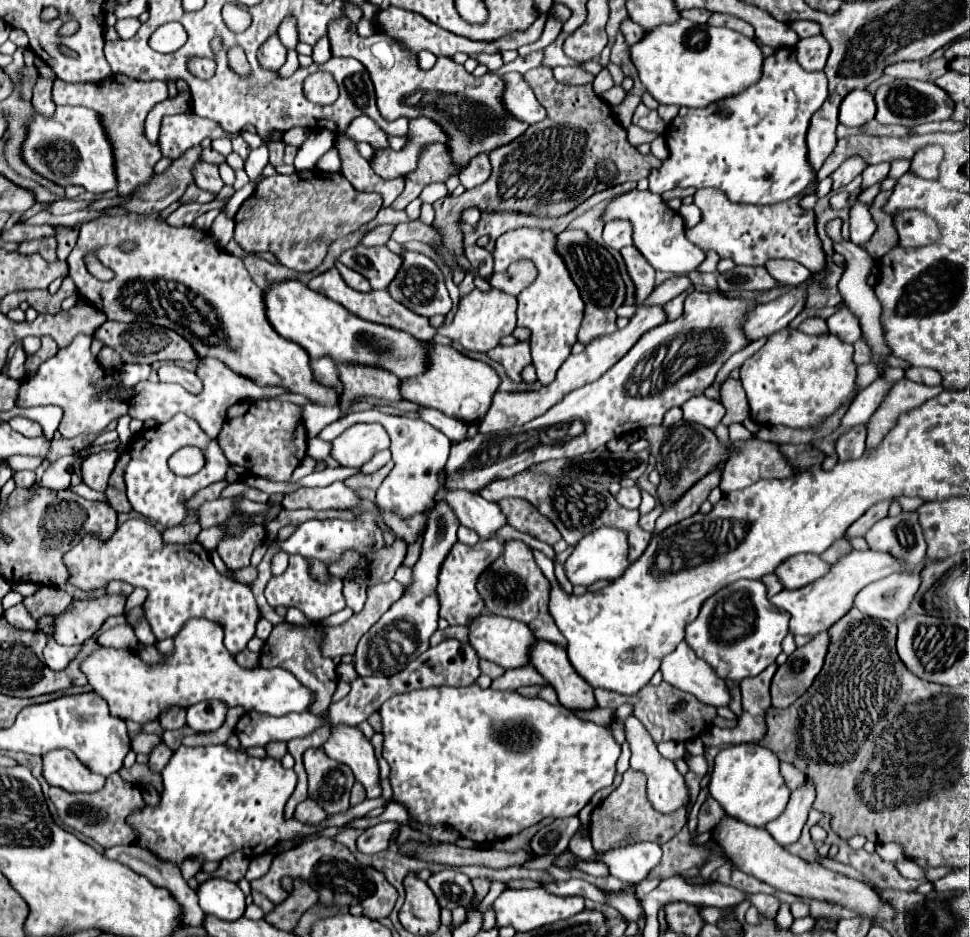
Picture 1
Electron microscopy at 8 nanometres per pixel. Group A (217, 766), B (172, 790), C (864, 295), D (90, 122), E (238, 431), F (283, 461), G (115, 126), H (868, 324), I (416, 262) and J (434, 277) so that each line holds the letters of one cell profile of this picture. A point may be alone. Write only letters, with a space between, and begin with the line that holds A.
A B
C H
D
E F
G
I J

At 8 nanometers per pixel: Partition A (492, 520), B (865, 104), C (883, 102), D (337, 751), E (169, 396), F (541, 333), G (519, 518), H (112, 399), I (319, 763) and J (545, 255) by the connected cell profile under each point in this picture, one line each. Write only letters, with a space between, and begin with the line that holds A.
A
B
C
D
E H
F J
G
I

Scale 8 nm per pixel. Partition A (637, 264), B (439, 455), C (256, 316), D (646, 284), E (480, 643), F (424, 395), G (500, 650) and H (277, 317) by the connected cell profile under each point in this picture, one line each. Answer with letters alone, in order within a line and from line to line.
A D
B
C
E G
F
H

